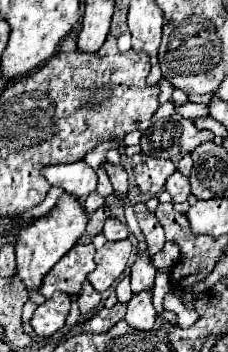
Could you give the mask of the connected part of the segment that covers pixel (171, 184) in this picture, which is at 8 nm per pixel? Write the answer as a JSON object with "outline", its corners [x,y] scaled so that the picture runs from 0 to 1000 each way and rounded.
{"outline":[[[772,486],[772,491],[728,514],[719,537],[754,554],[754,577],[798,577],[798,571],[816,571],[825,554],[833,554],[833,520],[825,520],[825,503],[807,503],[798,491]]]}

